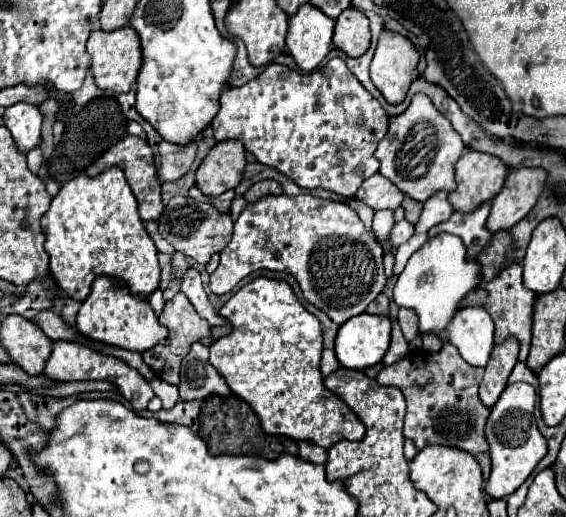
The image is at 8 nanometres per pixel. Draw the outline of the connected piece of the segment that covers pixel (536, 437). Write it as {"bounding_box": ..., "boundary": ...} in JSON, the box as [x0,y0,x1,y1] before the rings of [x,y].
{"bounding_box":[485,383,547,499],"boundary":[[[513,383],[501,393],[499,401],[491,407],[485,435],[491,447],[493,469],[485,493],[493,499],[503,499],[517,491],[523,485],[523,481],[531,475],[531,471],[537,467],[537,463],[547,455],[547,441],[539,433],[537,423],[533,419],[533,405],[535,389],[527,383]]]}

